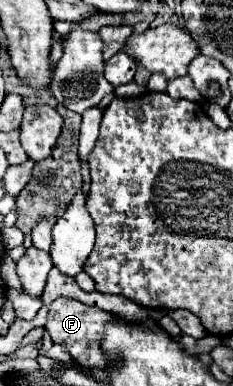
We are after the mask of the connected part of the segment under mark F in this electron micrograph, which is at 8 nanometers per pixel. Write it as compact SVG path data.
M59 297L49 305L49 315L47 315L45 329L51 335L53 343L63 345L81 367L85 367L85 369L89 369L89 367L103 369L107 363L103 359L99 339L103 337L105 323L109 323L109 321L113 321L111 313L105 313L105 311L101 311L97 307L87 307L87 305L83 305L83 303L75 301L75 299Z

